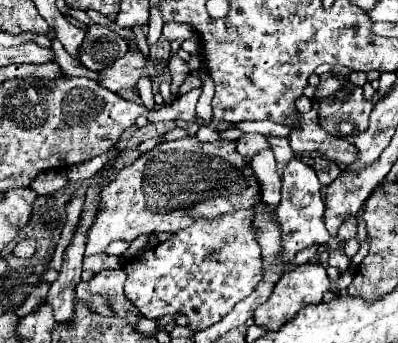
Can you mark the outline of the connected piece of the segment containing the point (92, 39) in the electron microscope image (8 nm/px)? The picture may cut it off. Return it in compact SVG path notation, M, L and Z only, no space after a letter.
M92 24L82 42L80 62L94 72L102 72L128 50L126 40L106 26Z

